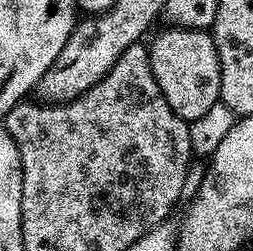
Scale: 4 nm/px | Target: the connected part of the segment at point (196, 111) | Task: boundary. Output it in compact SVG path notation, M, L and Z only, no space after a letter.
M170 26L165 28L153 41L148 41L149 61L155 74L155 82L159 82L159 90L163 90L163 98L167 98L167 106L179 114L186 122L203 118L211 106L221 99L221 63L217 47L212 35L199 28Z

